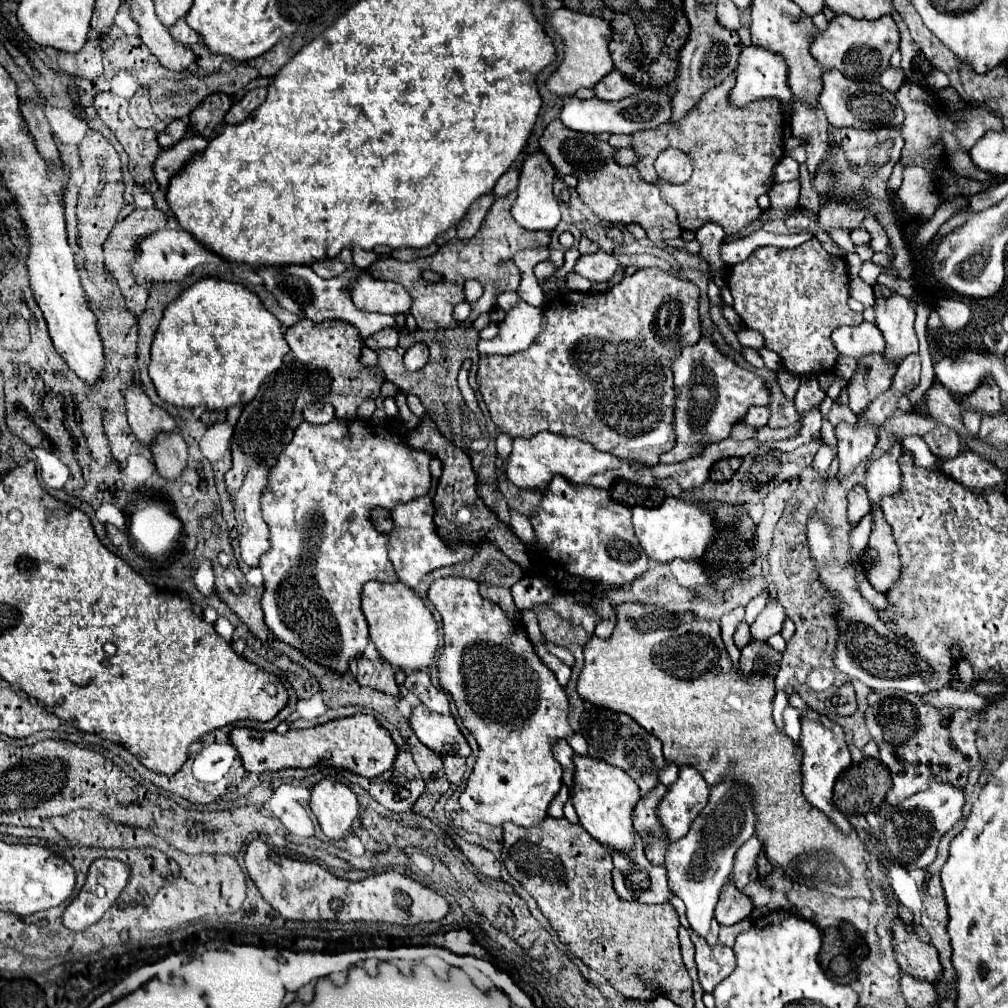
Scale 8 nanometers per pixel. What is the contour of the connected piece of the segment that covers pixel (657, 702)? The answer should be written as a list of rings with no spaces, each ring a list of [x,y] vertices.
[[[627,603],[627,605],[617,607],[617,625],[615,625],[613,637],[611,639],[599,639],[599,637],[593,635],[583,651],[585,651],[585,667],[583,667],[583,671],[579,675],[579,681],[577,681],[577,693],[583,693],[581,695],[583,699],[591,701],[593,705],[601,705],[601,707],[631,715],[641,727],[645,727],[653,735],[661,737],[665,759],[669,759],[669,761],[673,761],[677,765],[695,767],[703,775],[707,785],[715,785],[717,781],[731,777],[731,779],[737,779],[737,781],[745,781],[755,791],[753,793],[753,797],[757,801],[755,811],[757,811],[757,817],[759,817],[755,835],[761,839],[761,843],[765,847],[765,853],[767,853],[767,859],[773,865],[781,865],[789,877],[797,879],[799,883],[803,883],[807,887],[815,887],[815,889],[831,893],[835,897],[861,897],[861,899],[865,899],[869,903],[873,901],[873,893],[871,893],[871,889],[867,885],[867,879],[865,879],[865,871],[867,871],[865,855],[867,855],[867,851],[865,851],[865,845],[861,843],[857,831],[841,833],[841,829],[837,829],[837,825],[827,821],[825,813],[819,813],[819,809],[815,809],[813,805],[809,805],[807,799],[803,799],[803,793],[801,793],[801,755],[803,755],[803,751],[801,751],[801,747],[795,747],[795,741],[791,737],[787,737],[783,731],[779,731],[775,721],[773,721],[773,715],[771,715],[773,697],[775,697],[775,681],[773,681],[773,677],[769,677],[769,675],[743,675],[743,673],[739,673],[739,669],[733,669],[731,657],[729,657],[729,653],[727,653],[727,649],[723,645],[721,627],[719,627],[717,621],[697,619],[691,611],[673,613],[673,611],[667,611],[667,609],[661,609],[661,607],[653,607],[653,605],[647,607],[647,605],[641,605],[641,603]]]

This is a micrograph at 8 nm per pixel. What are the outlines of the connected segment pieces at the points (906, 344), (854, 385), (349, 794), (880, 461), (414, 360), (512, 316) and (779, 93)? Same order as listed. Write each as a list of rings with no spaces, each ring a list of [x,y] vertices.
[[[891,293],[891,297],[879,297],[875,303],[875,315],[877,315],[877,327],[881,329],[887,347],[885,347],[885,355],[887,359],[905,359],[909,353],[917,353],[919,351],[919,343],[917,343],[917,335],[913,329],[915,323],[915,303],[903,295]]]
[[[869,353],[857,361],[857,371],[849,379],[849,407],[853,413],[861,413],[871,401],[889,389],[897,365],[885,365],[883,353]]]
[[[321,779],[311,789],[311,809],[329,839],[343,839],[359,815],[355,793],[337,779]]]
[[[901,443],[885,451],[881,457],[867,461],[865,491],[871,499],[871,505],[879,505],[883,495],[893,495],[901,491],[901,471],[897,463],[899,455],[901,455]]]
[[[417,343],[417,345],[407,349],[407,353],[405,353],[405,367],[409,371],[417,371],[417,369],[421,369],[421,365],[427,363],[427,359],[429,359],[427,343]]]
[[[523,299],[507,313],[505,321],[499,323],[499,333],[493,339],[479,341],[479,353],[515,353],[527,349],[533,339],[543,331],[543,311]]]
[[[751,45],[743,48],[737,64],[737,85],[731,89],[731,103],[737,107],[745,107],[747,103],[763,97],[775,97],[783,101],[791,101],[791,91],[787,85],[788,66],[779,55],[763,48]]]

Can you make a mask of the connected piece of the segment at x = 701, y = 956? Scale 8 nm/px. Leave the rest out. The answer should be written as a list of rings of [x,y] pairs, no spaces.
[[[691,933],[691,941],[697,947],[695,961],[699,969],[699,981],[707,993],[713,993],[713,989],[735,969],[735,953],[731,947],[721,943],[709,947],[707,941],[697,941],[697,933]]]

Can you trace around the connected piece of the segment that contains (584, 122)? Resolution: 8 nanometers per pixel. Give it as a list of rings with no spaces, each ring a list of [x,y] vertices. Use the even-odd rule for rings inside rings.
[[[645,89],[637,95],[625,97],[621,101],[601,101],[597,97],[587,99],[587,101],[579,101],[577,97],[563,97],[563,109],[561,109],[561,121],[565,127],[573,129],[573,131],[581,131],[581,133],[637,133],[643,129],[655,129],[663,123],[669,121],[669,113],[671,113],[671,95],[669,93],[661,93],[661,91],[653,91],[653,89]]]

